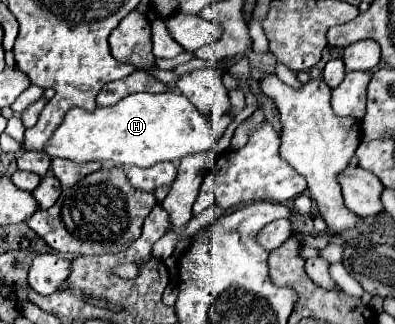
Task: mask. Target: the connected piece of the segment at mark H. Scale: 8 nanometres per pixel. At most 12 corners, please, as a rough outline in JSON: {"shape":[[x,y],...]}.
{"shape":[[183,95],[69,109],[43,151],[151,167],[207,151],[229,123]]}

